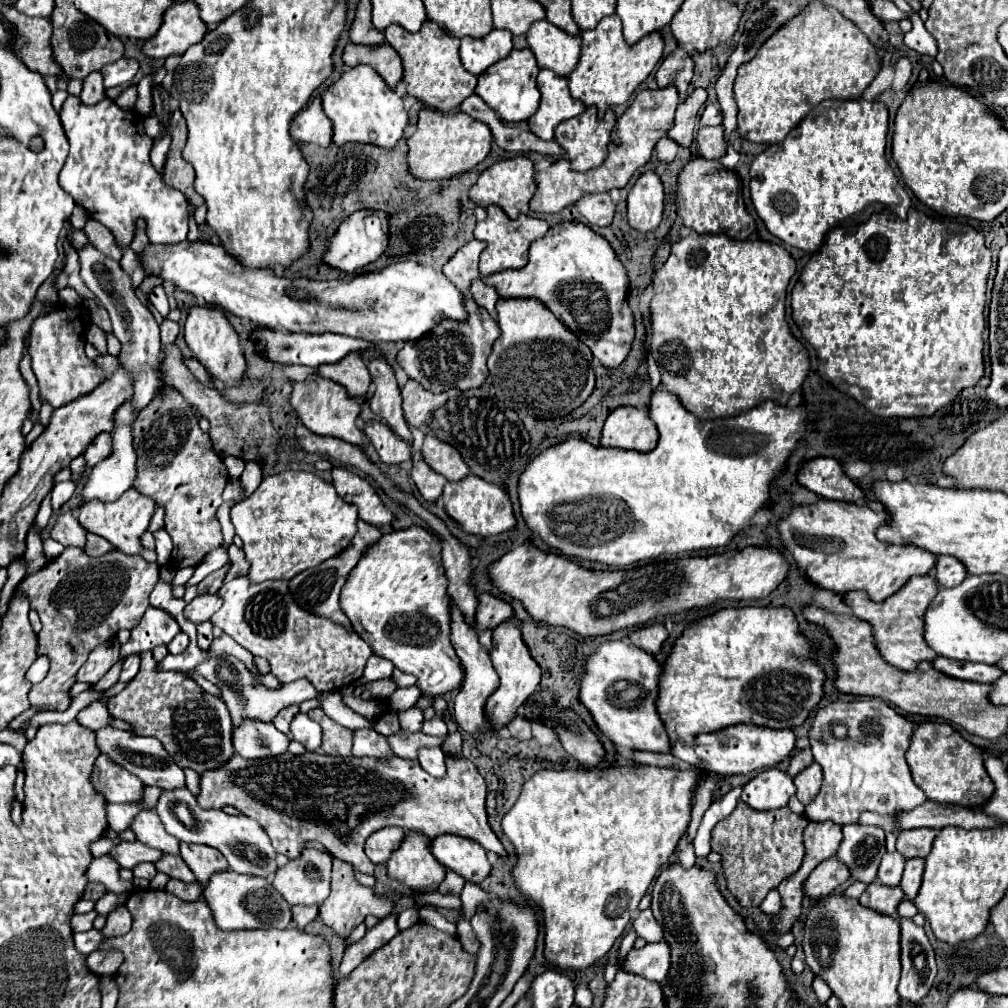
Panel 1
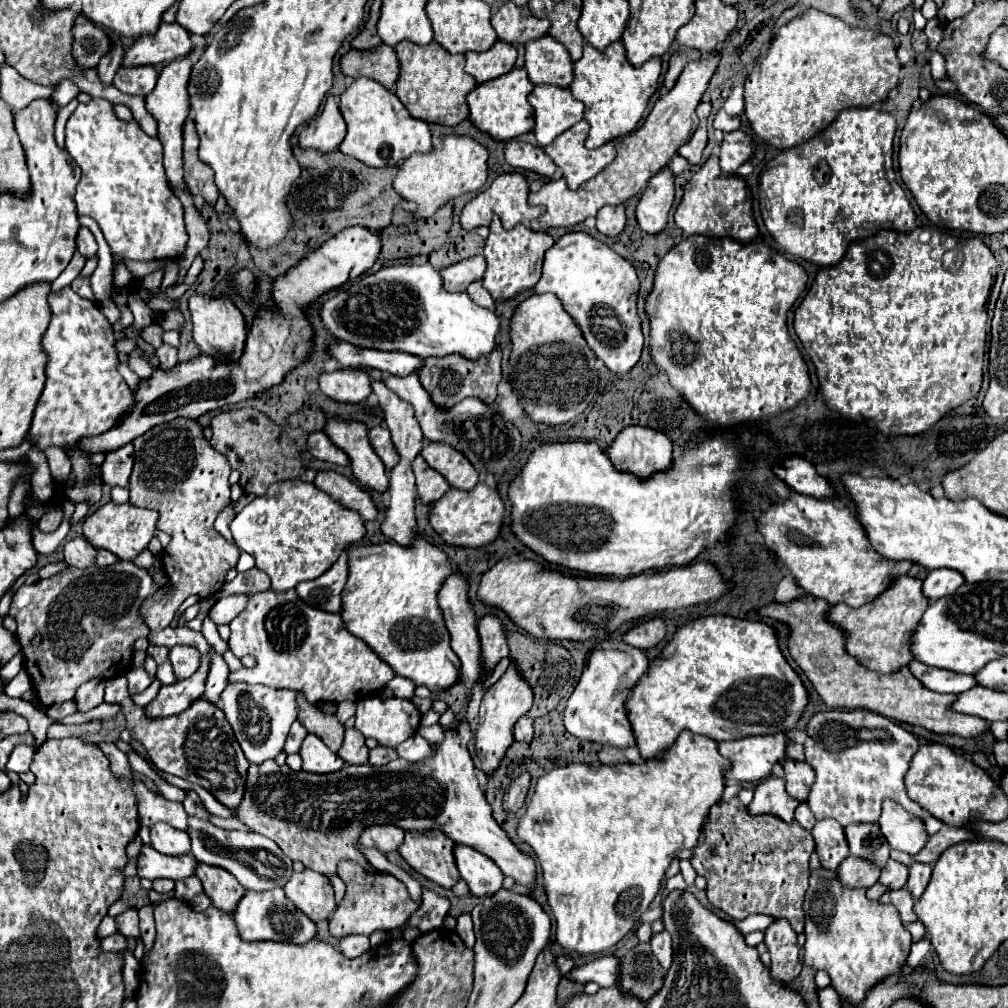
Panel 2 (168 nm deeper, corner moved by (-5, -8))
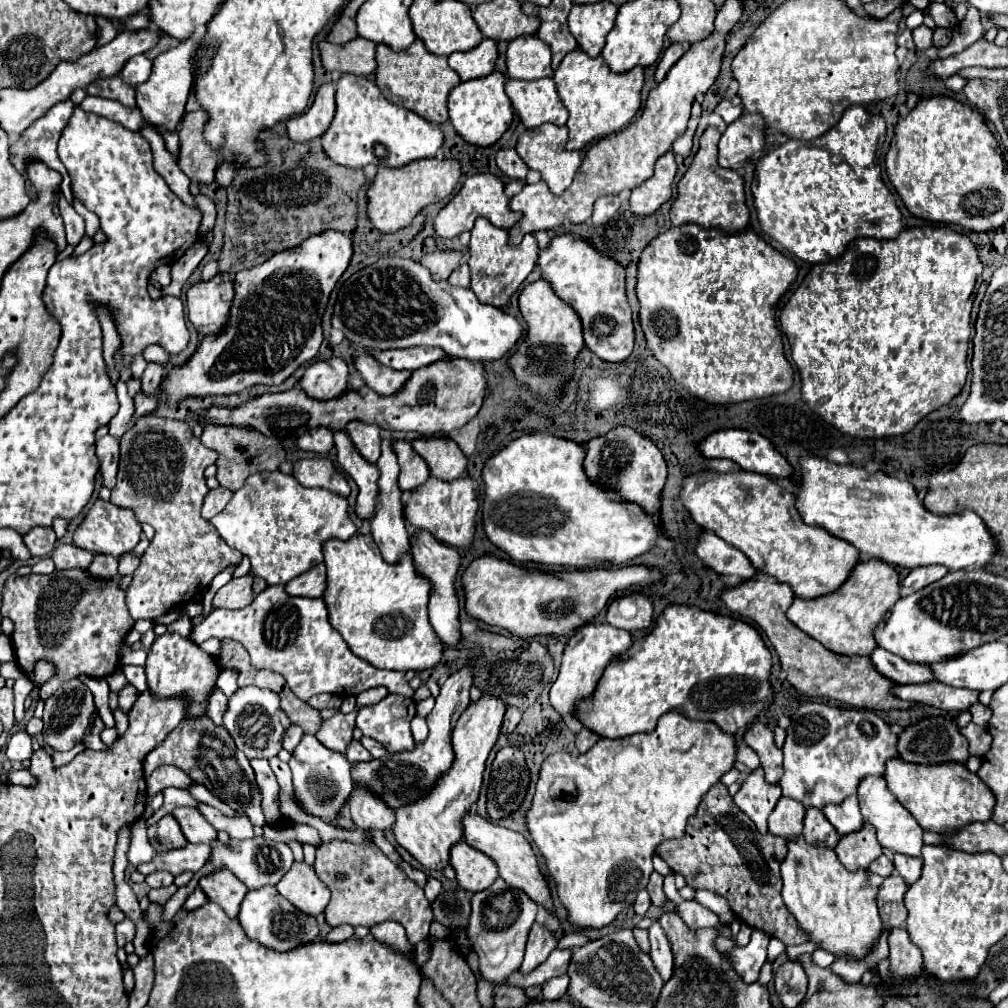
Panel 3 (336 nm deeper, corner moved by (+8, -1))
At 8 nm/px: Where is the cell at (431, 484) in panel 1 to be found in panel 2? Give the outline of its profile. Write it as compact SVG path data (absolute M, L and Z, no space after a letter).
M421 456L413 460L413 472L417 476L417 494L423 504L437 502L451 488L449 482L437 470L433 470Z

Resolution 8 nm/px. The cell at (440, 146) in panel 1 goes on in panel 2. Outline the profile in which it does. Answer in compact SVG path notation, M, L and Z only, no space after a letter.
M445 134L441 136L441 148L433 148L433 152L427 154L409 156L409 160L399 166L393 188L405 200L417 202L415 216L427 218L433 216L435 210L447 200L457 198L465 192L477 192L487 182L487 158L487 148L471 136Z

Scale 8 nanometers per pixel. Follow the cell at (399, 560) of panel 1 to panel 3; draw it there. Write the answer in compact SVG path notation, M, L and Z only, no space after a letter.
M352 535L348 541L328 539L322 549L324 549L324 565L328 569L328 583L326 583L326 591L322 599L328 607L330 625L342 635L350 651L378 669L424 671L424 669L436 667L442 657L444 643L440 641L440 637L436 635L436 631L432 629L428 621L426 607L428 607L430 585L428 585L428 579L416 573L412 555L406 555L396 565L388 565L386 561L382 561L382 555L370 535Z

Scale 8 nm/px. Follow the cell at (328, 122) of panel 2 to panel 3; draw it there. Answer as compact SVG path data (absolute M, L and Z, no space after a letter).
M326 83L318 87L312 107L288 121L288 137L292 141L310 141L320 137L334 119L334 85Z

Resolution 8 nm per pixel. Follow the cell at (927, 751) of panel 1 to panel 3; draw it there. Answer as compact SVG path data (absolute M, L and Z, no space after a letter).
M894 757L886 765L884 779L888 783L888 789L924 831L934 831L948 837L964 825L976 821L986 823L988 819L992 819L992 809L996 805L992 791L980 781L976 773L970 773L962 763L914 765Z

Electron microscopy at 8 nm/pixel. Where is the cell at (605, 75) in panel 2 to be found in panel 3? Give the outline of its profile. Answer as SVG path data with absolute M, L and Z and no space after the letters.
M574 49L554 71L554 81L558 87L558 97L570 113L566 123L570 131L566 143L568 151L582 151L592 141L620 131L640 109L640 89L644 83L644 73L640 67L632 69L630 73L616 75L608 69L602 57L592 59L584 51Z

